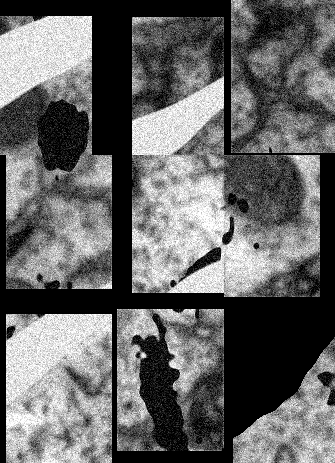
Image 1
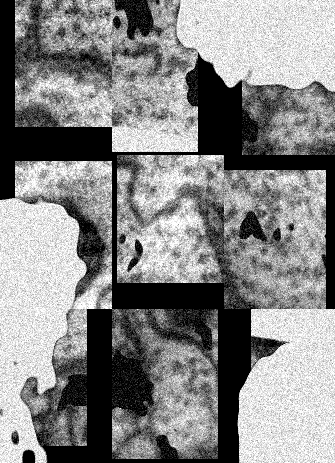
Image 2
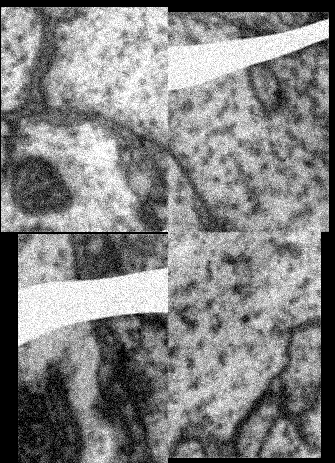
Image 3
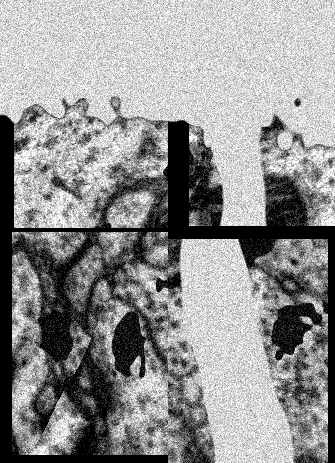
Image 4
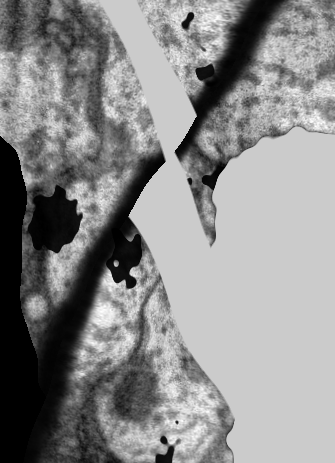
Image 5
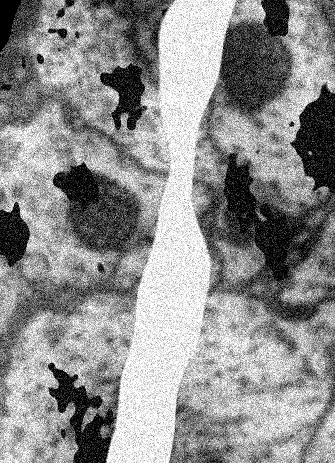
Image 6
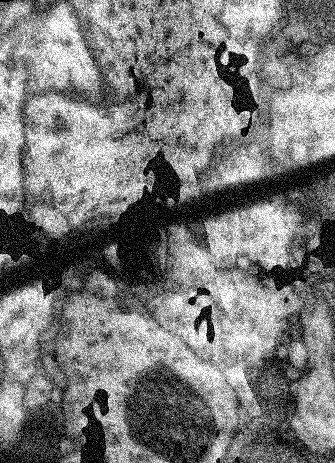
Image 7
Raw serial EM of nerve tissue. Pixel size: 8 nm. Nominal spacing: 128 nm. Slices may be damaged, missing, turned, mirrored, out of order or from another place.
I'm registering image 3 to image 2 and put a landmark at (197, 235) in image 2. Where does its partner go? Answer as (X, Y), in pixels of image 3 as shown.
(59, 256)

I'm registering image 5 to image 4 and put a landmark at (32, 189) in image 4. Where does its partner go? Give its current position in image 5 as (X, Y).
(247, 105)

